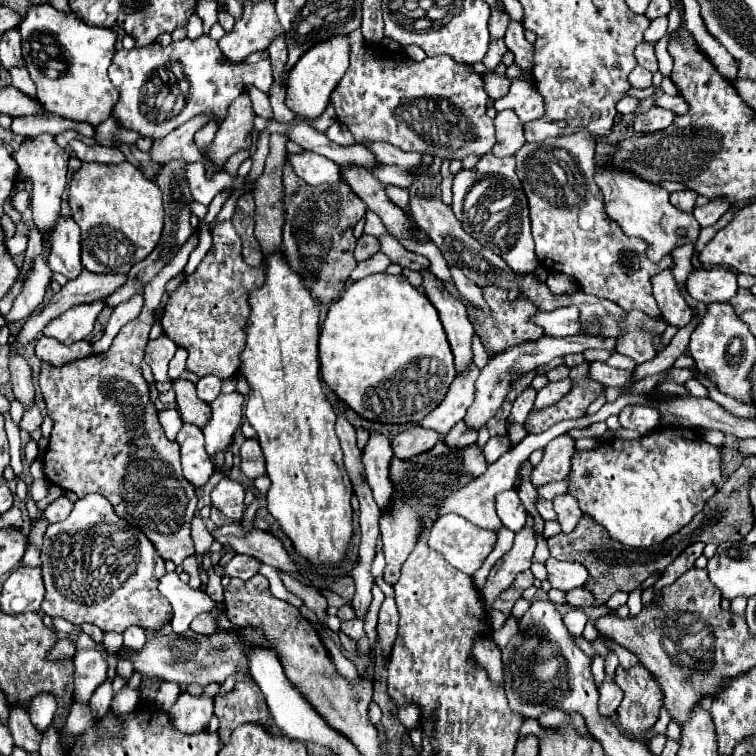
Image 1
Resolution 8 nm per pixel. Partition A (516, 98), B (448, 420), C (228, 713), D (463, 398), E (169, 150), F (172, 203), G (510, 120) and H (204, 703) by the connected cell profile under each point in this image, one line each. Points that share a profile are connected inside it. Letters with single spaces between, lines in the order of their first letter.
A
B D
C
E
F
G
H

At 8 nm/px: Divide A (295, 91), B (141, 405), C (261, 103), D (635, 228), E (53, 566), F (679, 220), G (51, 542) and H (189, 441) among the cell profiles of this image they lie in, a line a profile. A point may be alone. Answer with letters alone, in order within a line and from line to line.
A
B
C
D F
E G
H

